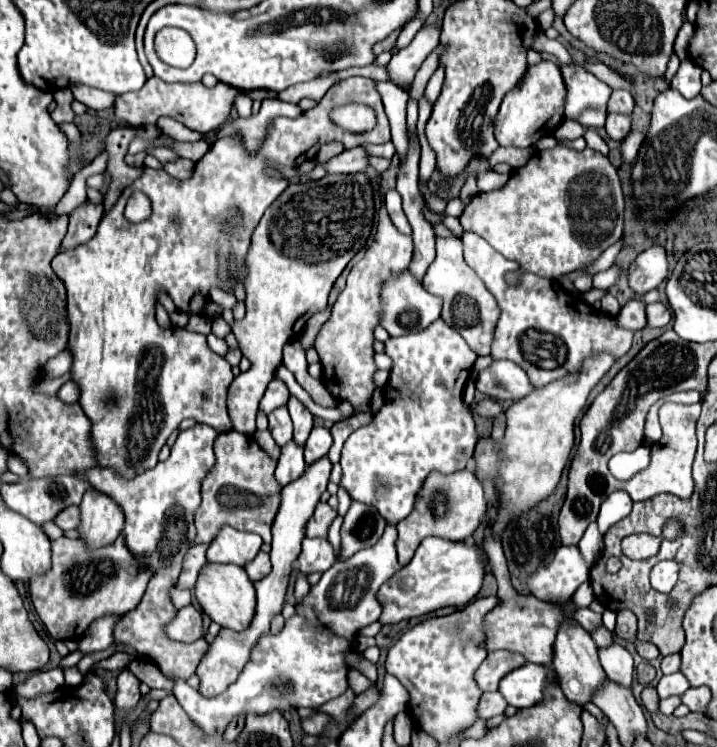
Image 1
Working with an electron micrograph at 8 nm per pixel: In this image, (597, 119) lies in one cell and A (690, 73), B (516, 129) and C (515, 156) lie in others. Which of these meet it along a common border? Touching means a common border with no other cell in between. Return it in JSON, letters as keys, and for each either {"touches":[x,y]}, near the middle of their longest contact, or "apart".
{"A":"apart","B":{"touches":[565,90]},"C":"apart"}

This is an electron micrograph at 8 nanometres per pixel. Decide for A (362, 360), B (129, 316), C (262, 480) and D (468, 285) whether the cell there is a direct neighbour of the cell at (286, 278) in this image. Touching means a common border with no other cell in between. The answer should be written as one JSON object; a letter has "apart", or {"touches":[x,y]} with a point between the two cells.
{"A":{"touches":[375,219]},"B":{"touches":[262,216]},"C":{"touches":[243,433]},"D":"apart"}

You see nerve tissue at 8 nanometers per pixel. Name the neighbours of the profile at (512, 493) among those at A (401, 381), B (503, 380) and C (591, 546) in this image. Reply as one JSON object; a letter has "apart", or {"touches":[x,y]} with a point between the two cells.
{"A":{"touches":[475,448]},"B":{"touches":[523,397]},"C":"apart"}

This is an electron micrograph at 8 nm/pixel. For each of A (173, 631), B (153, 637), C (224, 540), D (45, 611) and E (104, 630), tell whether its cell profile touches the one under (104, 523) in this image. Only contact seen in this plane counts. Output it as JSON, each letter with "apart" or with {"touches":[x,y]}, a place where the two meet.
{"A":"apart","B":{"touches":[113,500]},"C":"apart","D":{"touches":[99,547]},"E":"apart"}

